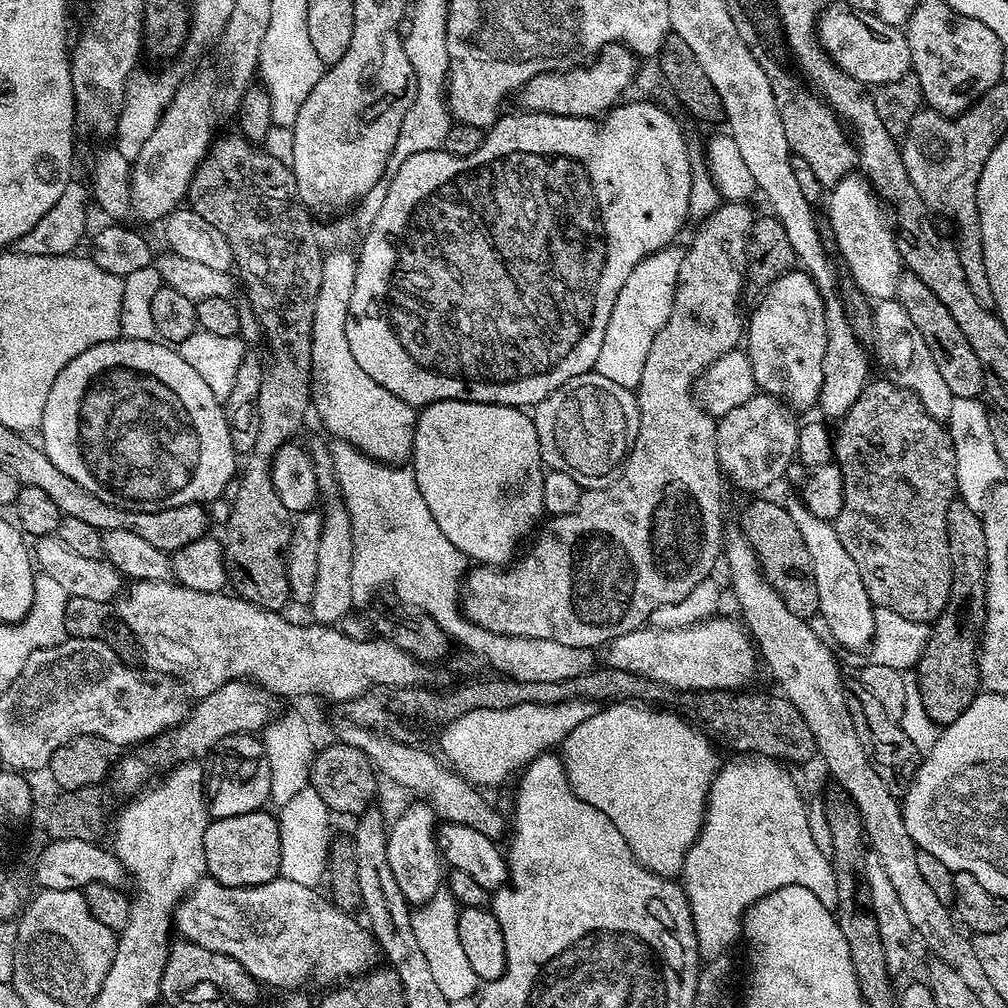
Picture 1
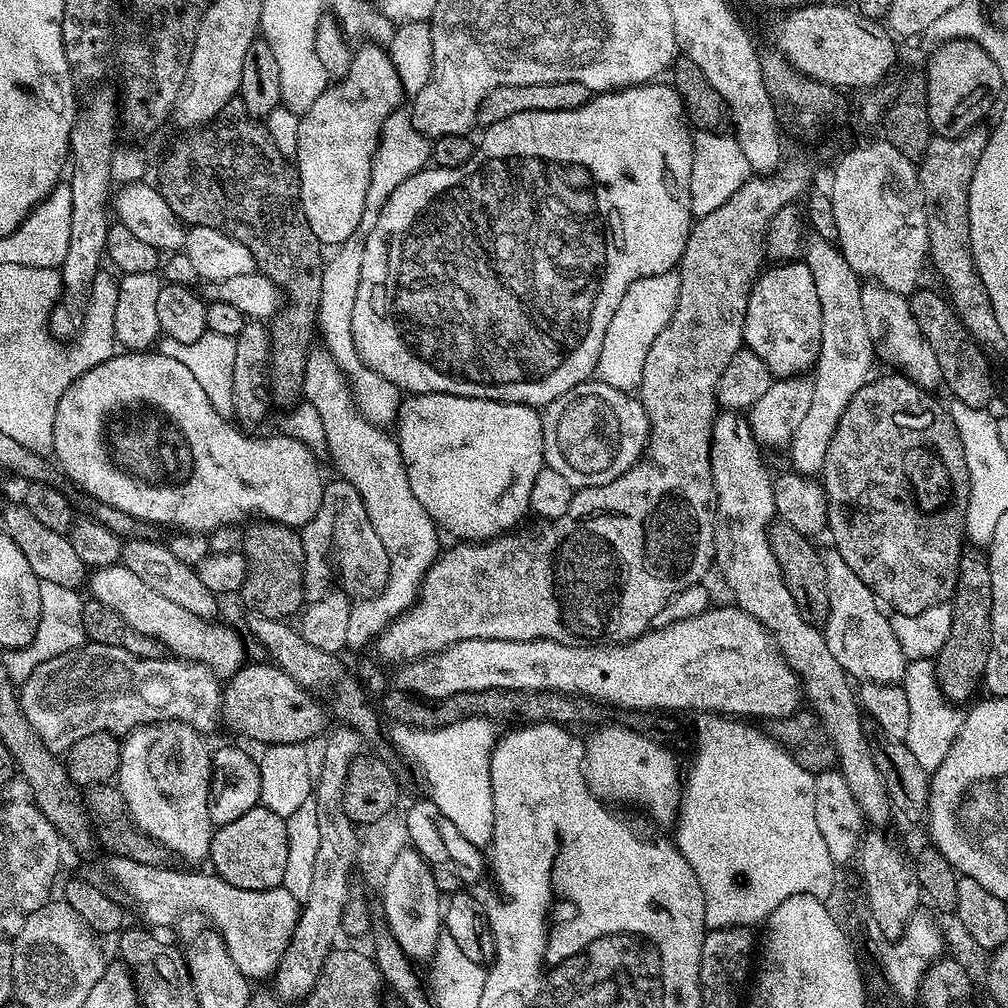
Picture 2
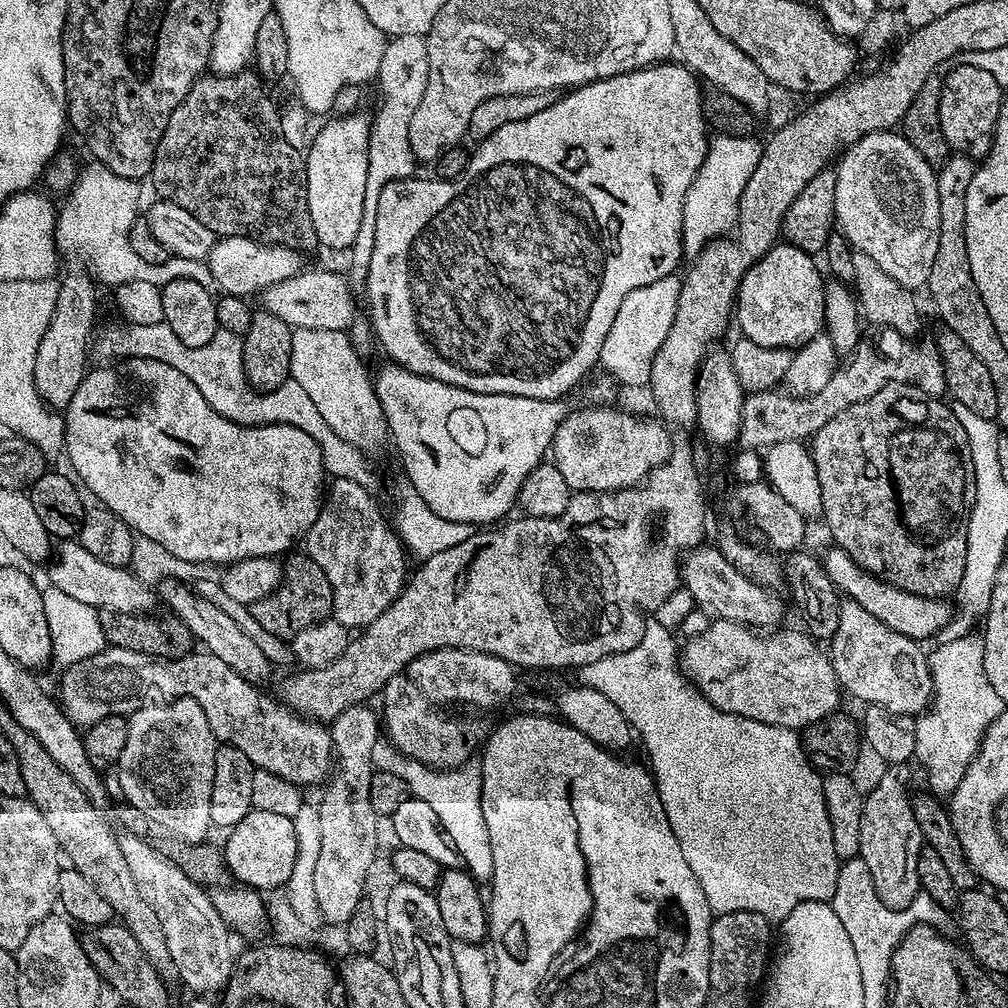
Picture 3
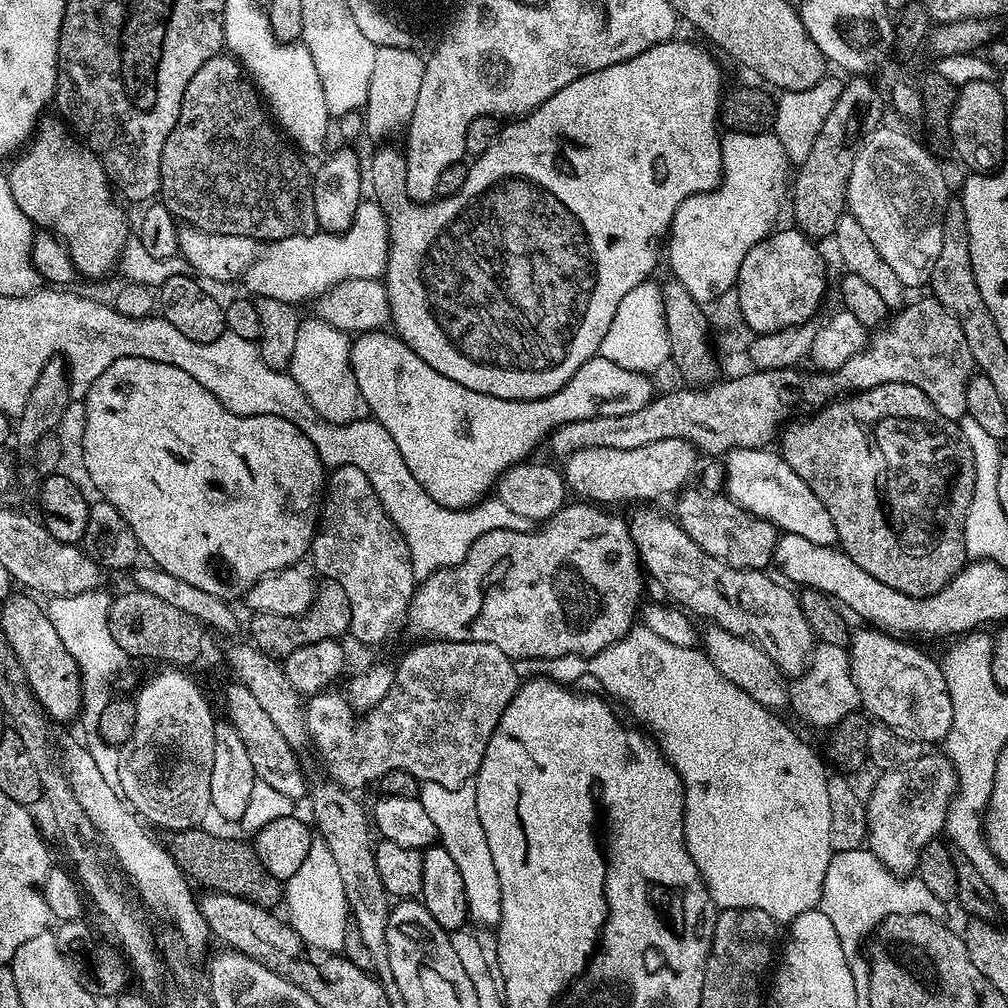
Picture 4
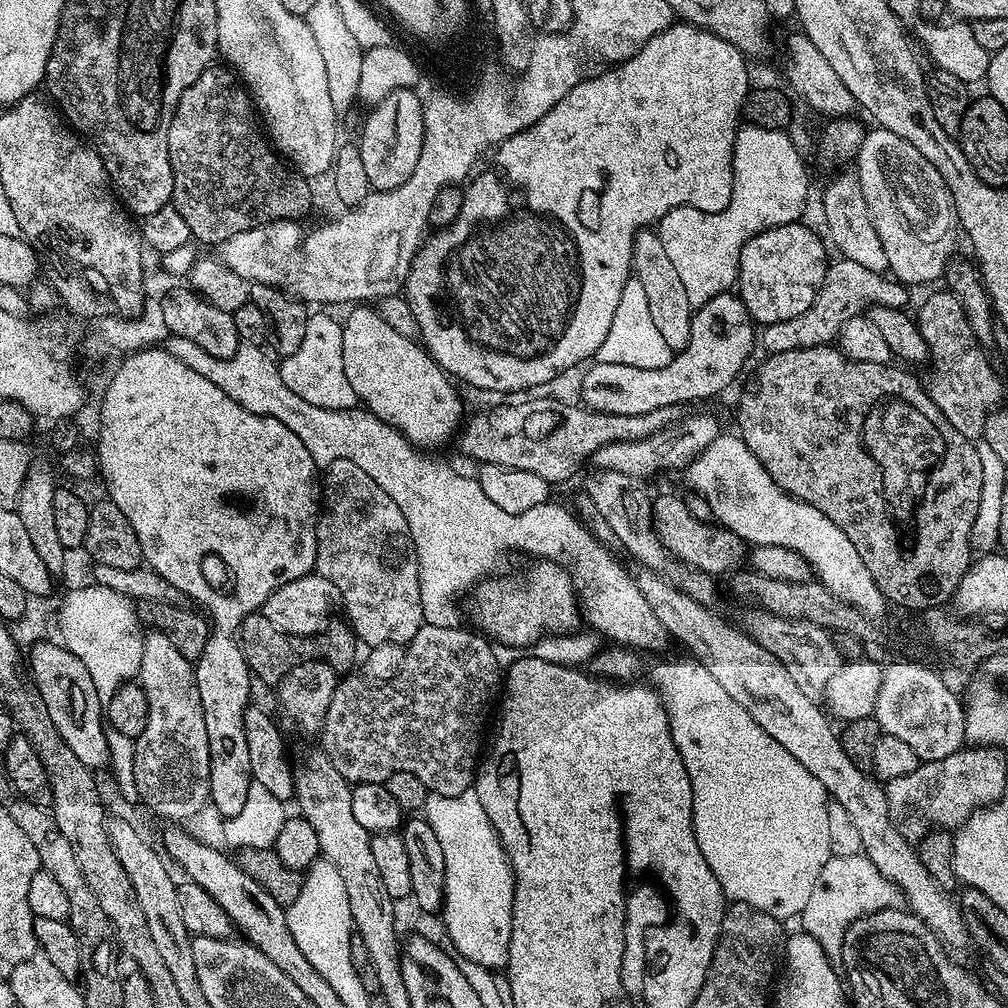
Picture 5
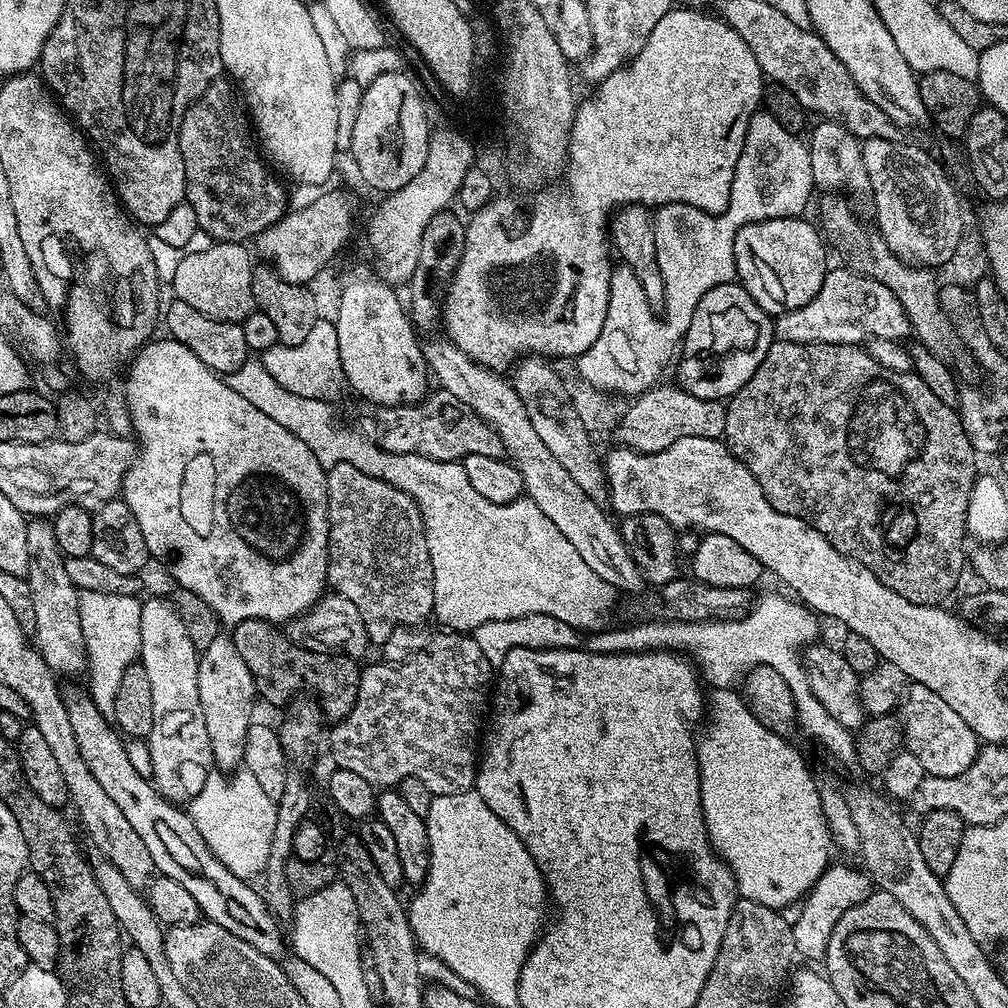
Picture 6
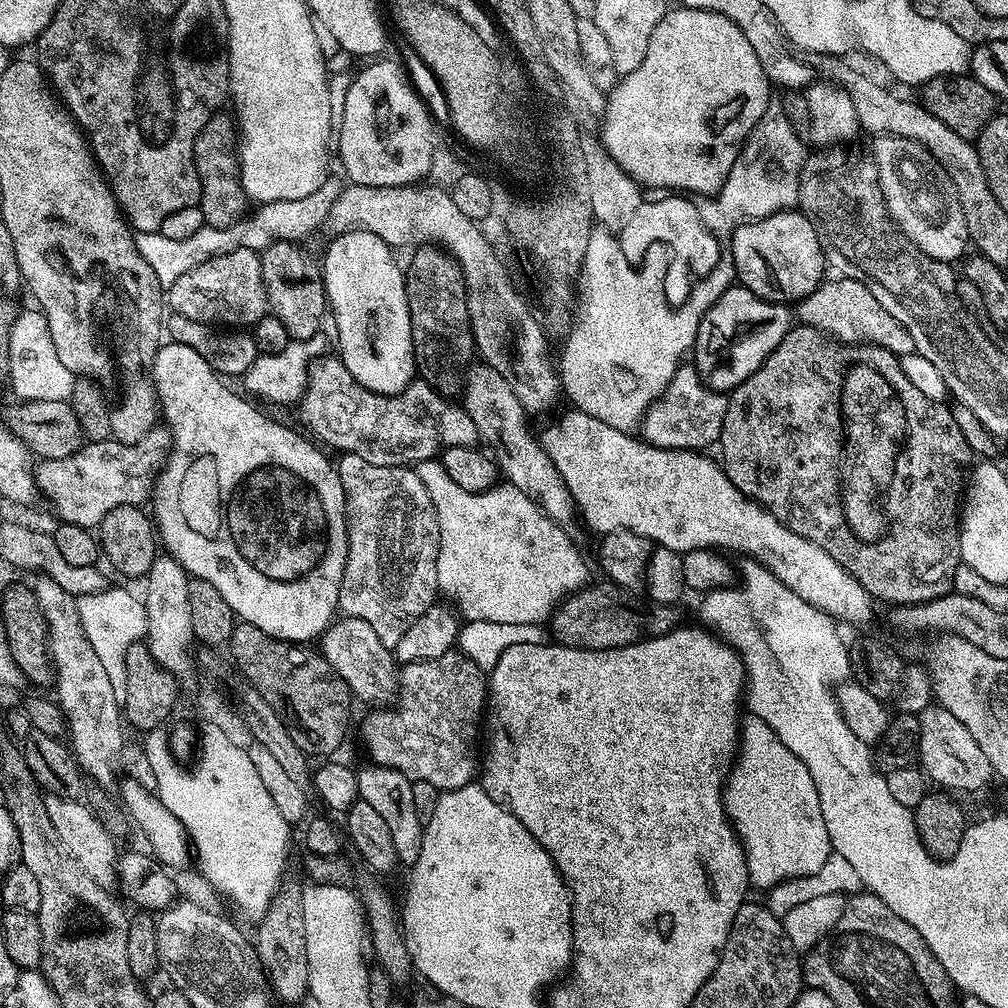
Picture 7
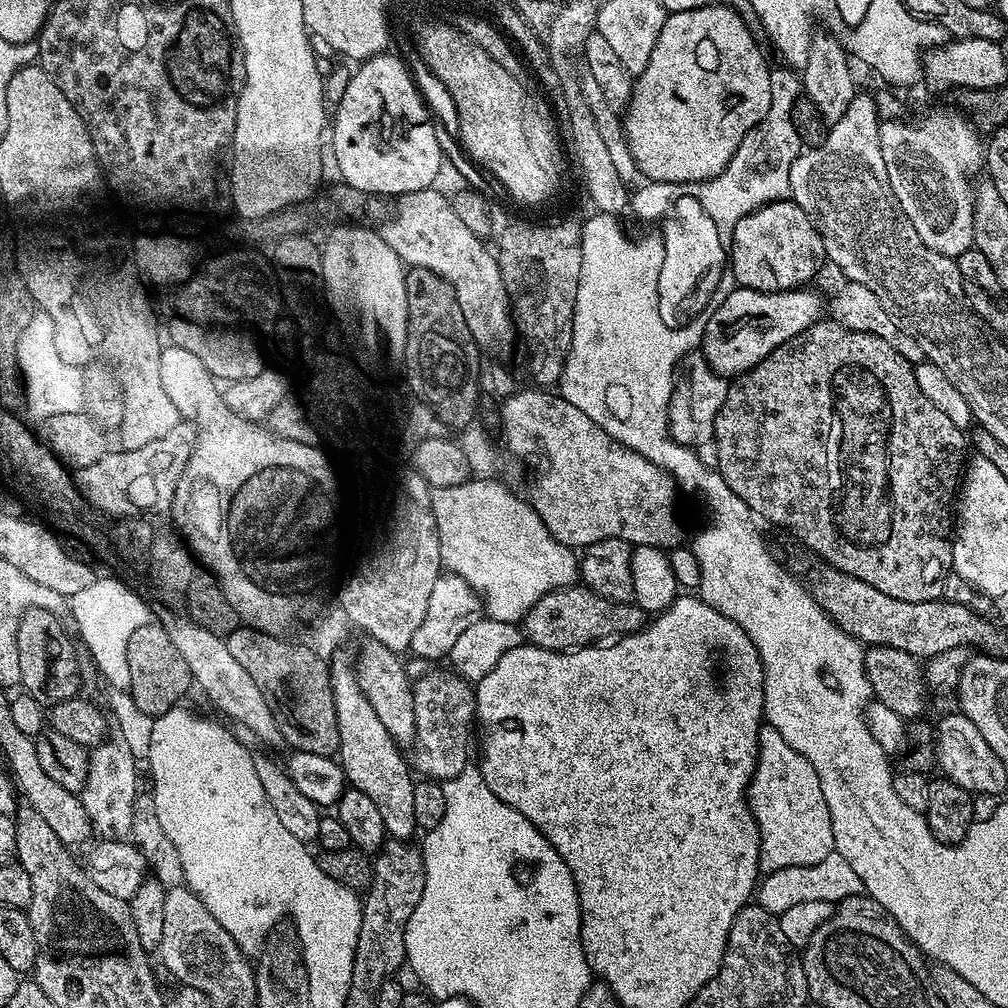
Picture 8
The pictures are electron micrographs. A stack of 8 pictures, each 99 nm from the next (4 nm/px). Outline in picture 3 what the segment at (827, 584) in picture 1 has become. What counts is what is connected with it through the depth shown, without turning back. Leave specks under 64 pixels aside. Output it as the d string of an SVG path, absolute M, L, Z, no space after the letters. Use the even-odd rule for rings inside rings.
M845 599L841 603L838 630L830 641L830 655L841 689L861 700L861 705L873 704L897 718L916 718L927 712L932 703L932 678L925 649L920 648L923 647L917 641L878 622L856 600Z

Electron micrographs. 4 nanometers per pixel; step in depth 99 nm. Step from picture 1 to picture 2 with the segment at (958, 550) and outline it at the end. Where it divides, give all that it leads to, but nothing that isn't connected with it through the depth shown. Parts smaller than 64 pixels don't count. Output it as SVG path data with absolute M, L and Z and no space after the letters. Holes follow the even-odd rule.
M968 551L960 558L958 582L951 600L952 616L949 637L934 658L938 685L953 704L966 701L984 675L992 638L992 579L987 559Z

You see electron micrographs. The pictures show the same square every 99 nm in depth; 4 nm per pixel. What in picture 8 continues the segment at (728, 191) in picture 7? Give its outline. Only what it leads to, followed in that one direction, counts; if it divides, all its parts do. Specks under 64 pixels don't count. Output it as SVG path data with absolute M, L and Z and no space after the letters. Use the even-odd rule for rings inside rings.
M779 66L780 68L773 67L770 71L770 110L766 114L766 118L762 118L762 122L758 122L758 126L754 126L750 130L750 134L746 134L742 138L742 146L738 146L738 150L734 154L734 158L730 158L730 164L726 166L726 170L722 170L720 172L720 176L718 178L714 178L713 180L703 180L702 182L698 182L697 184L657 184L655 182L645 183L643 186L645 188L640 188L637 192L634 192L634 195L631 197L630 204L634 209L640 208L640 216L639 219L641 221L647 220L652 216L659 215L660 212L664 211L665 208L668 208L669 204L671 204L672 200L677 198L677 196L690 195L695 199L702 198L702 204L704 204L704 198L712 198L712 194L722 194L722 204L718 204L718 206L722 206L722 214L724 218L728 218L728 230L731 230L735 224L738 223L741 218L744 216L749 216L754 209L761 208L763 204L772 204L775 200L787 200L790 196L790 166L794 166L794 162L798 157L800 157L800 153L802 151L802 141L800 135L798 134L798 130L794 126L794 122L792 121L792 107L794 106L794 102L800 95L802 95L802 80L799 75L792 68L787 66Z

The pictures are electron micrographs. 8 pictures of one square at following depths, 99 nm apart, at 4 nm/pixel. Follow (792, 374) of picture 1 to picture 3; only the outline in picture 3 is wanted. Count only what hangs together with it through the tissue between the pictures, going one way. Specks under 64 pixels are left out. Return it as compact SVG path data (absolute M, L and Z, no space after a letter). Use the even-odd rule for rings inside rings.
M787 242L777 243L776 247L771 248L770 251L764 255L760 261L754 266L750 266L746 270L746 274L742 278L740 283L740 289L736 292L736 306L734 309L735 323L740 323L739 335L745 340L750 342L758 342L758 346L766 346L767 348L786 348L789 350L795 350L800 345L810 342L815 336L821 335L825 331L824 326L824 285L826 283L825 277L820 277L820 268L815 264L813 253L803 252L798 250L794 245Z

